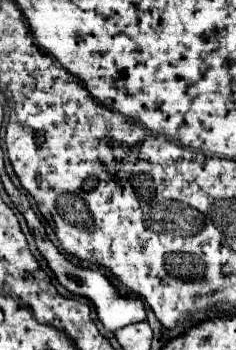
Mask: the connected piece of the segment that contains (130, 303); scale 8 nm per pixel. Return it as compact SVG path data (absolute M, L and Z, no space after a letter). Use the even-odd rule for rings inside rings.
M50 263L50 269L54 271L58 283L62 287L66 287L70 293L74 295L82 295L86 299L90 299L96 307L98 319L102 321L102 325L110 331L118 331L126 325L138 323L142 319L146 319L146 311L144 311L144 303L138 297L124 297L106 277L104 269L92 269L92 267L82 267L78 263Z

